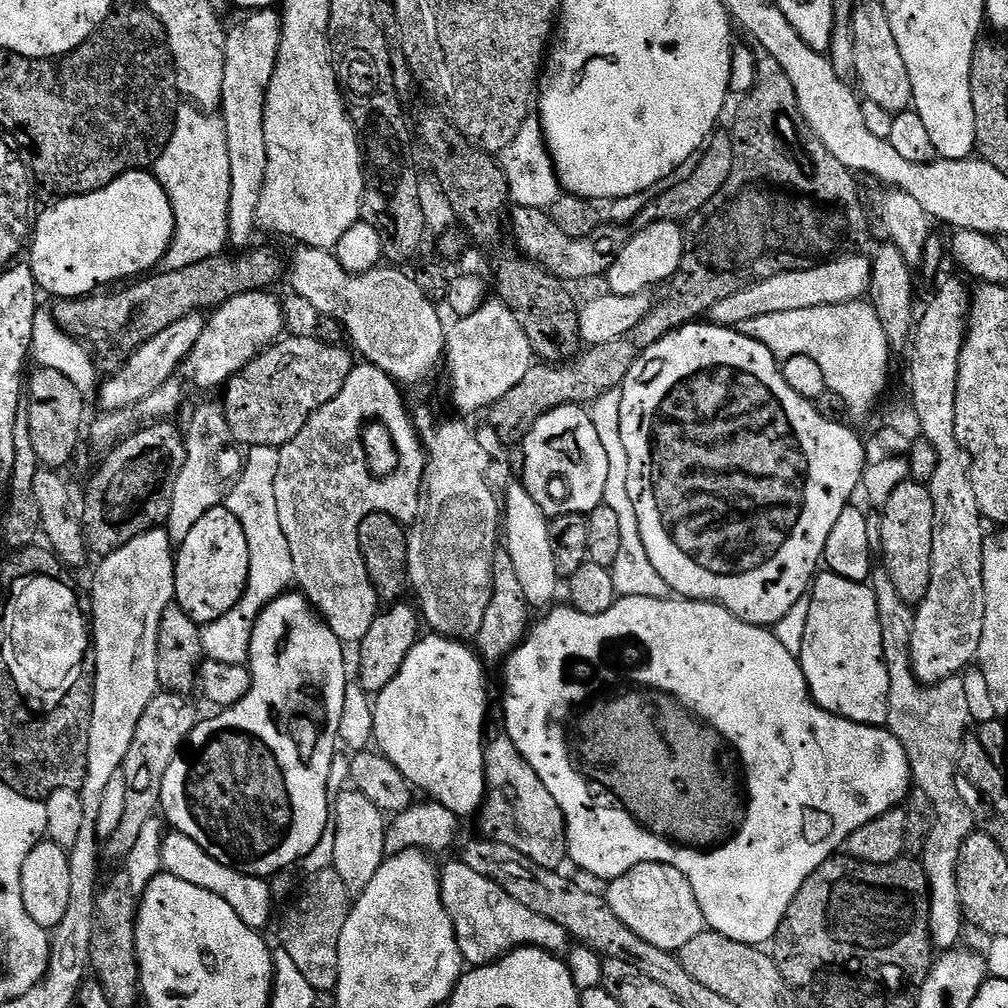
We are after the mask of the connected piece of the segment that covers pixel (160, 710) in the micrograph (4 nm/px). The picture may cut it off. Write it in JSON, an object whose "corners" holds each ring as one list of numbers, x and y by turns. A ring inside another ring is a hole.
{"corners":[[157,691,156,697,146,706,142,718,138,718,138,730,134,730,134,742,130,742,130,750,126,750,126,758,122,775,126,782,126,807,122,813,122,822,118,830,110,834,103,845,105,857,123,861,134,847,134,842,141,833,142,826,157,815,162,794,162,778,166,778,166,769,180,752,180,747,188,741,198,723,196,708,188,701,187,695,179,692]]}

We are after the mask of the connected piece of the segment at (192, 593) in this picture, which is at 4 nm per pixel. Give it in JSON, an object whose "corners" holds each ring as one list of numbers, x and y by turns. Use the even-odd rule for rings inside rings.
{"corners":[[221,506,210,510,210,514,205,514,198,523,194,525,194,530,186,534,186,538,175,549,176,558,176,599,182,610,193,622,201,626,215,625,222,614,234,610,238,598,247,592,250,587,250,546,246,546,246,530,242,530,242,522,230,514,226,506]]}

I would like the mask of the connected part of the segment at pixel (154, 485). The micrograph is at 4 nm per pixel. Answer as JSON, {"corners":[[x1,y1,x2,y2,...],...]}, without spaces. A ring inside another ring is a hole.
{"corners":[[152,422,125,436,105,456,108,457,105,458,104,465,88,484,84,500,82,496,84,537,88,539,89,549,93,553,100,552,99,554,118,550,126,546,126,542,146,534,152,528,167,525,170,502,174,498,174,482,186,462,185,433,176,429,172,422]]}

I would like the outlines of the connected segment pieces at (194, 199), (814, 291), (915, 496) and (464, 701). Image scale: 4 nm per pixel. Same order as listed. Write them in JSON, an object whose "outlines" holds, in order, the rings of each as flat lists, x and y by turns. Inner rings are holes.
{"outlines":[[[182,106,176,112,174,134,166,150,154,165,156,181,164,187,174,210,176,232,162,261,169,272,194,266,212,256,221,255,228,244,228,207,230,206,230,150,226,146,226,130,219,115,209,114,195,106]],[[864,254,840,256,837,260,826,262,822,266,814,266,810,270,793,268,791,272,777,270,772,276,765,276,748,284,738,294,730,294,730,298,722,298,722,302,714,302,714,306,706,313,711,323,722,328,739,329,742,322,750,318,758,318,762,314,786,314,788,310,810,310,810,306,834,306,842,302,859,300,869,295,872,286,872,261]],[[909,479,890,494,890,502,882,506,882,567,894,582,896,595,909,606,919,606,930,590,932,555,934,554,934,498,927,484]],[[435,634,417,640,406,662,402,662,398,678,378,693,372,710,375,747,401,772,413,789,421,788,425,797,448,807,460,818,475,817,486,795,484,715,488,712,488,692,484,689,481,661,472,661,468,648,467,643,449,641,448,637],[469,685,470,692,464,691]]]}

